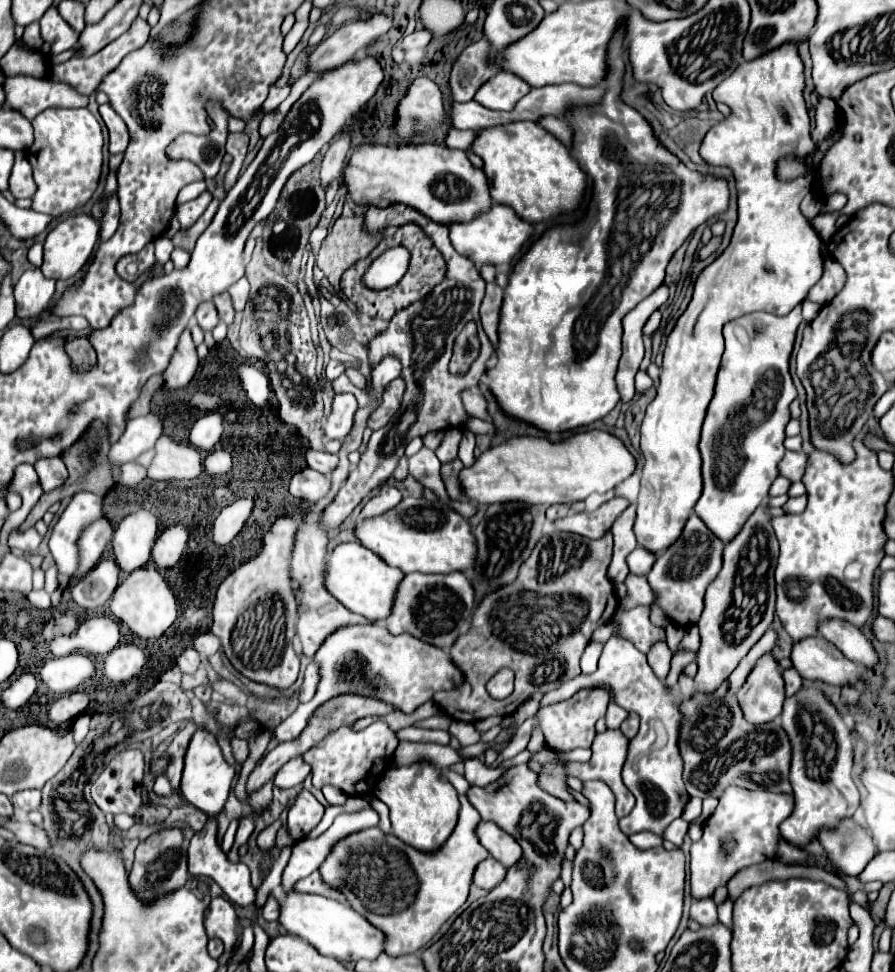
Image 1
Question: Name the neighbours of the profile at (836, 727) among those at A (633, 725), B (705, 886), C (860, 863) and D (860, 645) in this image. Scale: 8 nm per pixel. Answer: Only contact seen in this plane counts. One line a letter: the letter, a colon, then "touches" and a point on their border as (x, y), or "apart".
A: apart
B: touches (787, 816)
C: touches (837, 828)
D: apart

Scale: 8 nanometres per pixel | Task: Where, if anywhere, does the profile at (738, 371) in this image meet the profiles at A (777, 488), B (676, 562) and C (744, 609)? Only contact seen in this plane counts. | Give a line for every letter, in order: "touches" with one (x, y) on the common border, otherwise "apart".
A: touches (771, 484)
B: touches (709, 528)
C: touches (745, 522)

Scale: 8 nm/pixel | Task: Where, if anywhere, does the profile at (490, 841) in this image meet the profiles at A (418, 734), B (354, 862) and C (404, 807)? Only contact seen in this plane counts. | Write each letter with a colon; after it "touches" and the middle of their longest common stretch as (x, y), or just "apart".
A: apart
B: touches (480, 841)
C: apart

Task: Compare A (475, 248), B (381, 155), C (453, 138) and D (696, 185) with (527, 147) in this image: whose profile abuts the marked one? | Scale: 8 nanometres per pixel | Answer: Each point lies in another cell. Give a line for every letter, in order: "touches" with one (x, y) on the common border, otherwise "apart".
A: touches (513, 211)
B: touches (488, 184)
C: touches (473, 140)
D: touches (579, 164)

